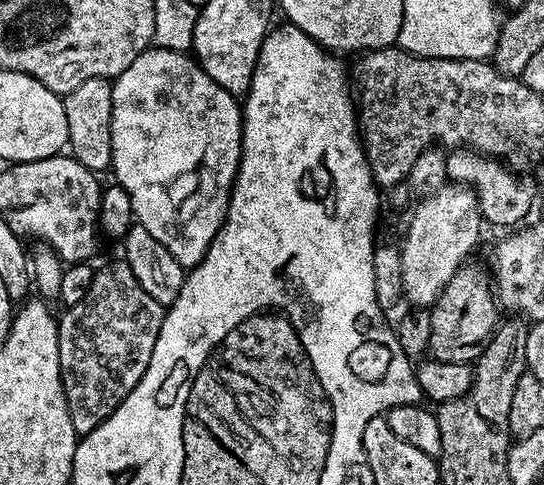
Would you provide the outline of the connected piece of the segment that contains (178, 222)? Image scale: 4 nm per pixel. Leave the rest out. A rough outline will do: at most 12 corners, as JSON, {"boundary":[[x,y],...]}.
{"boundary":[[187,52],[114,77],[114,183],[185,270],[227,218],[240,101]]}

